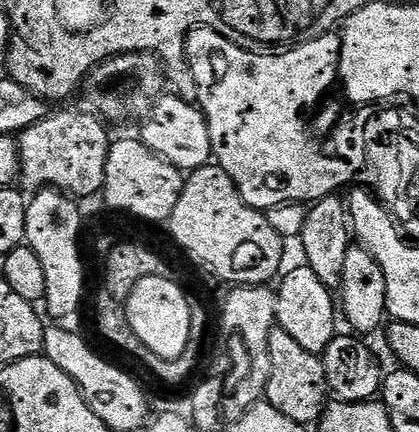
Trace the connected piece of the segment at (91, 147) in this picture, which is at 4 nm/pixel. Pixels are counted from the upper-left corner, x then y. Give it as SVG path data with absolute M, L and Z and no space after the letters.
M95 111L45 115L18 136L20 176L32 190L56 189L72 198L92 196L104 187L109 125Z

